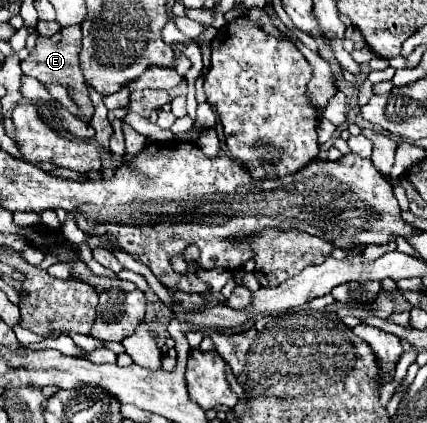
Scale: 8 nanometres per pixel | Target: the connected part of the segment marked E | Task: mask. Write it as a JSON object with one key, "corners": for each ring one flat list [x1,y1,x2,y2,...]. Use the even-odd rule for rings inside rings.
{"corners":[[65,27,61,29,61,39,53,41,51,37,37,37,35,51,25,61,21,61,21,69,24,75,41,81,43,85,61,85,69,91,69,97,79,107,79,119,91,121,93,117,93,103,87,91,85,81,81,79,79,69,79,51,81,51,81,27]]}

